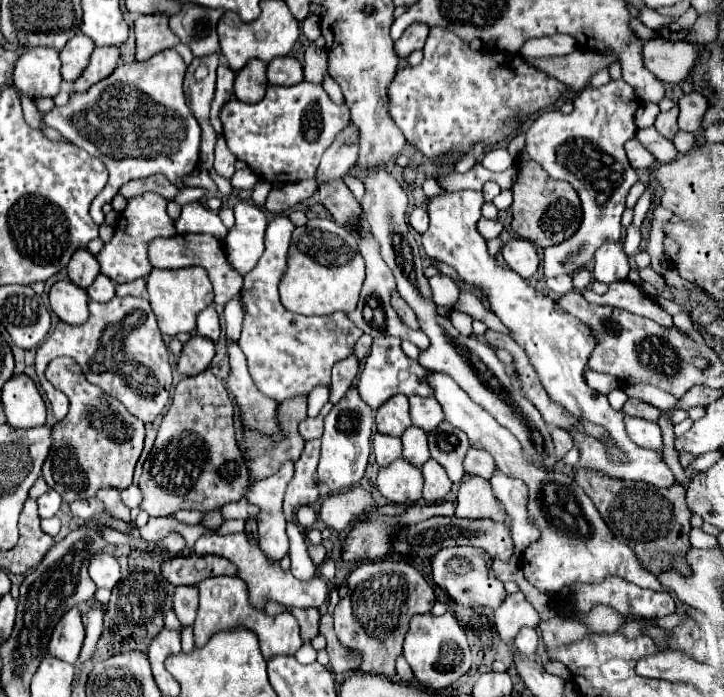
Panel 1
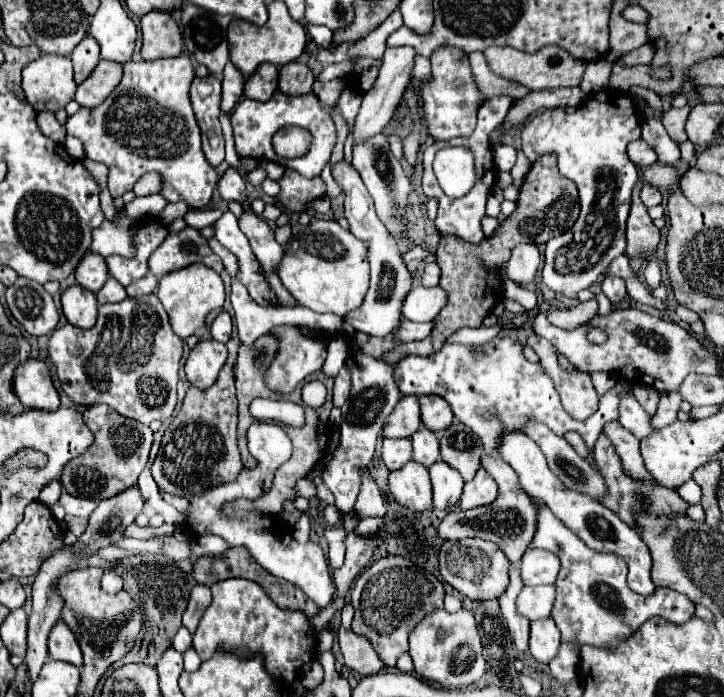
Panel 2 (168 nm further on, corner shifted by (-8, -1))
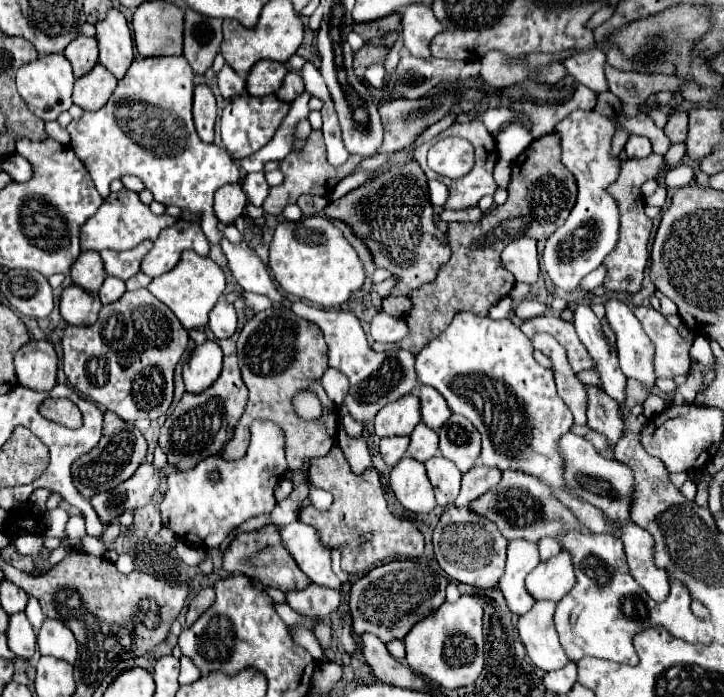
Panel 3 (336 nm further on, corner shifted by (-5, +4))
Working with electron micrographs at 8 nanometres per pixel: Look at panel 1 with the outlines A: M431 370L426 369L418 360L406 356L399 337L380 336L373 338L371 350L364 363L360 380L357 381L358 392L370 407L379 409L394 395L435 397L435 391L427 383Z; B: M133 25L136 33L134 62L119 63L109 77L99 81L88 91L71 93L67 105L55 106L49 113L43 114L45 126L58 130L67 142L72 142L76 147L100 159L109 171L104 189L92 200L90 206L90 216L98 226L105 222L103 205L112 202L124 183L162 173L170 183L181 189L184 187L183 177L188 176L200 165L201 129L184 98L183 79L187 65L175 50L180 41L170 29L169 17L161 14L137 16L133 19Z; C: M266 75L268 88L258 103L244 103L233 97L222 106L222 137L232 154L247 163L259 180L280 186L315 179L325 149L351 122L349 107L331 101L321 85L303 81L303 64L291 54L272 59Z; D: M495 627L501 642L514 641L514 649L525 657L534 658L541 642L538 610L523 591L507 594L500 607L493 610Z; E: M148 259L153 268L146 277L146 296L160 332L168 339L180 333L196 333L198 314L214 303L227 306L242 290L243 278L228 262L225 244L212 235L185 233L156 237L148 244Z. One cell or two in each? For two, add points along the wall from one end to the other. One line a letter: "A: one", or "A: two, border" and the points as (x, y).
A: one
B: two, border (174, 48), (160, 50), (145, 60), (136, 60)
C: two, border (302, 80), (288, 86), (269, 84)
D: two, border (537, 629), (524, 626), (515, 635), (514, 640)
E: two, border (153, 268), (200, 265), (211, 282), (213, 303)

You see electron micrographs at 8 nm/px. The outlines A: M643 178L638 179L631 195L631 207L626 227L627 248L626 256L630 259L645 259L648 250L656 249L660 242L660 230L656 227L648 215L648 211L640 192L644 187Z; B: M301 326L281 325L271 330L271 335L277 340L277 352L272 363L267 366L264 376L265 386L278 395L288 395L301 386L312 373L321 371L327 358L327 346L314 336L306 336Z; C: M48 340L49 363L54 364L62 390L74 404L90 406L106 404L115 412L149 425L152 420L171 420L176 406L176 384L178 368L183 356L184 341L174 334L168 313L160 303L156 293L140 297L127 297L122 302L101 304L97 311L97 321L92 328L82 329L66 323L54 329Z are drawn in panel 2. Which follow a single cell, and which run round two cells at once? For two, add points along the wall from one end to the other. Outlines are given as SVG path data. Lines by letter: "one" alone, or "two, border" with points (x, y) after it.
A: one
B: one
C: one

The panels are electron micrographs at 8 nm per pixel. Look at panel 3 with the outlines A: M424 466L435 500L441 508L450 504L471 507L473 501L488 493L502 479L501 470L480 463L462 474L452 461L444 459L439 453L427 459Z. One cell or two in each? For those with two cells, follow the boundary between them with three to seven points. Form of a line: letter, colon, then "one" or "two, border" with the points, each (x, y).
A: two, border (462, 474), (459, 491), (454, 499), (454, 503)

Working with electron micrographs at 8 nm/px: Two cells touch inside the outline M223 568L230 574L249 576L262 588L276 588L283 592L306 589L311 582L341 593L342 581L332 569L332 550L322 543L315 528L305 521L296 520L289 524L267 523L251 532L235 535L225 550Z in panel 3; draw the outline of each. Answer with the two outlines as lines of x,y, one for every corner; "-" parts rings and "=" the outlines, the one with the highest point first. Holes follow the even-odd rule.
296,520
280,525
280,535
293,560
313,584
341,593
343,583
333,572
332,550
324,546
315,526
=
267,523
258,527
257,530
251,530
251,532
236,534
233,541
229,542
222,562
222,569
225,572
249,576
262,588
276,588
286,592
306,589
311,583
307,575
293,560
289,550
285,548
280,535
280,526
274,523

